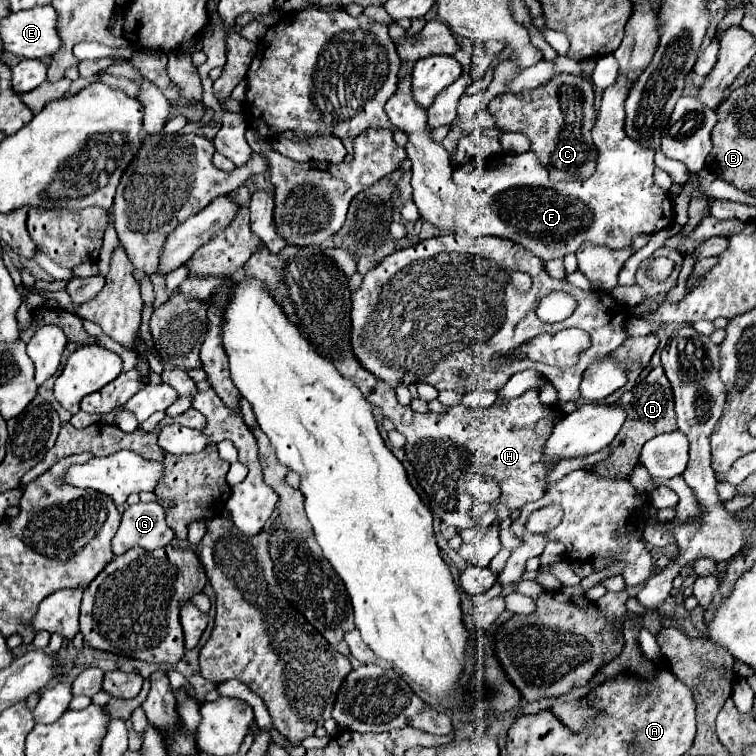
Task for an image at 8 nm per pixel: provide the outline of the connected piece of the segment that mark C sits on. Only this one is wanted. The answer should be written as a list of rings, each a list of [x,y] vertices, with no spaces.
[[[559,74],[545,86],[537,86],[531,92],[499,94],[487,108],[501,132],[519,132],[529,138],[531,152],[547,168],[549,178],[559,182],[587,178],[595,170],[595,144],[591,140],[591,128],[597,120],[597,112],[593,98],[593,84],[587,78]]]

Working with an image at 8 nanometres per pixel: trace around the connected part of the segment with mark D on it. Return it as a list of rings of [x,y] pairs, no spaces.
[[[663,366],[653,368],[643,382],[639,382],[635,388],[625,392],[619,398],[619,404],[623,404],[627,408],[627,420],[611,444],[613,454],[607,460],[593,466],[593,470],[597,474],[609,476],[609,478],[629,476],[629,472],[633,470],[633,466],[639,460],[639,450],[643,448],[643,444],[647,440],[651,440],[653,436],[677,430],[677,416],[675,416],[675,408],[673,408],[673,392],[671,392],[671,384],[663,372]]]

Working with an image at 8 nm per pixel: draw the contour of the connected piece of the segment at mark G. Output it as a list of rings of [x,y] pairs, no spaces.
[[[137,502],[133,506],[129,506],[125,512],[123,512],[123,518],[121,518],[121,526],[113,538],[113,552],[115,554],[123,554],[127,552],[129,548],[145,548],[145,550],[155,550],[155,548],[163,548],[167,546],[171,540],[175,538],[173,530],[165,524],[165,512],[161,508],[159,502]]]

